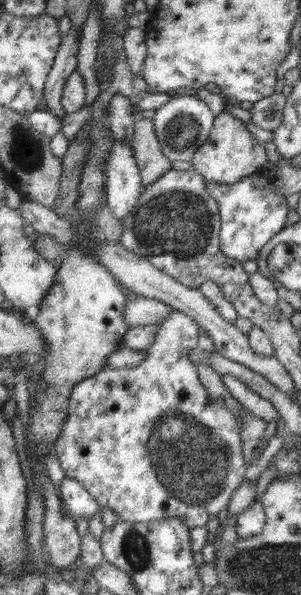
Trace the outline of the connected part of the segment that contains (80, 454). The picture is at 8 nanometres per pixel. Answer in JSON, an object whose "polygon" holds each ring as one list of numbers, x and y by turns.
{"polygon":[[170,307,170,312,165,316,165,319,158,321,155,325,156,336,154,342,142,350,144,358,139,365,123,369,109,368,109,373,97,373,93,377,81,381,73,388,68,420,64,425,64,431,61,432,60,439,55,443,55,453,66,475,65,477,71,477,81,482,89,493,92,493,93,498,99,502,101,509,110,509,119,516,118,522,133,522,133,524,141,525,171,516,171,518,177,518,181,522,185,522,190,530,205,525,211,517,228,505,232,493,243,482,247,467,241,455,239,425,234,420,234,415,222,399,213,397,204,388,204,385,198,380,196,366,191,364,191,361,185,356,186,350,196,347,196,341,199,332,201,332,196,321]]}

